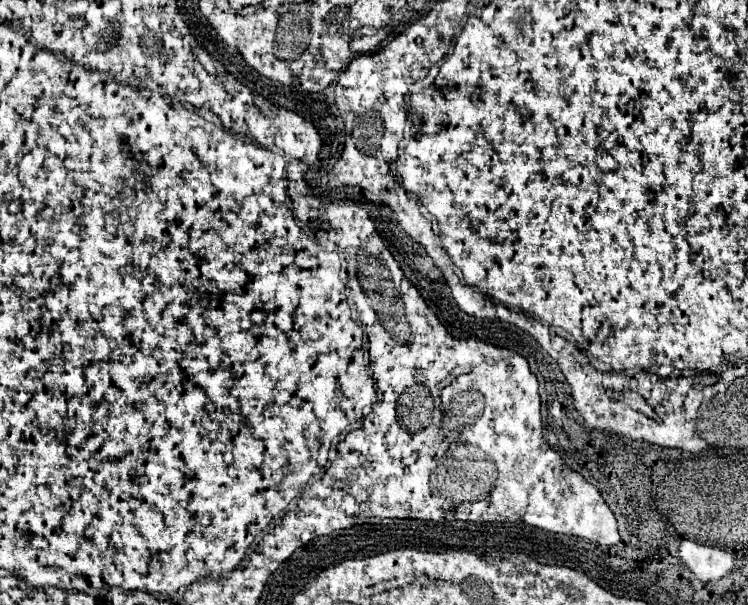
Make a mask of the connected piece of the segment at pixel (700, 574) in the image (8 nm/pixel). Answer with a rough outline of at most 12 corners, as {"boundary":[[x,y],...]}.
{"boundary":[[682,540],[678,554],[702,582],[732,570],[732,554]]}

